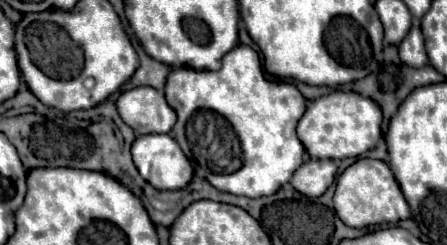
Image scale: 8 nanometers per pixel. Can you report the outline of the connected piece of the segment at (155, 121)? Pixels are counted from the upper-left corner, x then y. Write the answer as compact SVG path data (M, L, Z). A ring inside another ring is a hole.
M150 86L122 92L116 108L136 134L168 134L176 124L176 112L168 106L164 94Z

